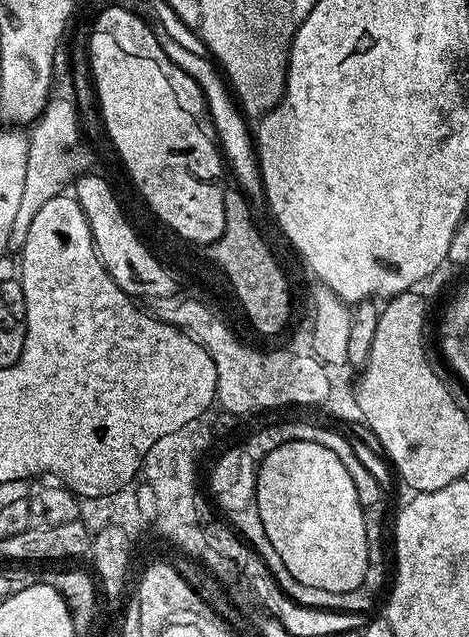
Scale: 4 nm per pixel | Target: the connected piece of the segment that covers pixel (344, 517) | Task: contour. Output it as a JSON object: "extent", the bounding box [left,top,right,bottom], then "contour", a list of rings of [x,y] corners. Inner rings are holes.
{"extent":[257,442,371,594],"contour":[[[288,442],[272,450],[257,472],[257,507],[267,540],[275,544],[275,552],[279,552],[279,560],[283,560],[285,573],[292,581],[336,594],[351,592],[363,584],[371,541],[371,535],[365,531],[366,511],[357,499],[357,489],[347,468],[343,468],[343,460],[331,448],[310,442]]]}

